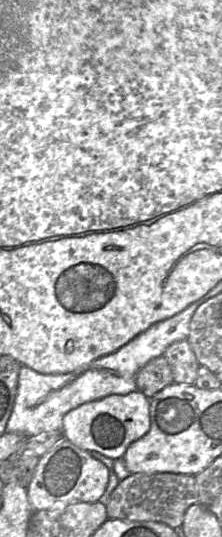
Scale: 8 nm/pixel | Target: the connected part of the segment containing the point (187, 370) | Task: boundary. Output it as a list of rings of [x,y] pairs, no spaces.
[[[186,339],[171,344],[163,356],[171,366],[175,383],[195,383],[200,364]]]

